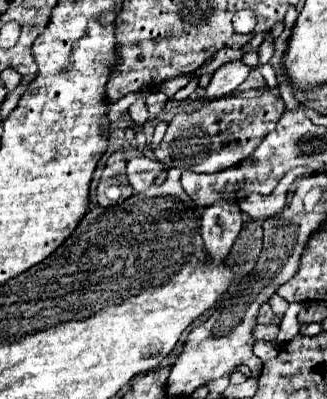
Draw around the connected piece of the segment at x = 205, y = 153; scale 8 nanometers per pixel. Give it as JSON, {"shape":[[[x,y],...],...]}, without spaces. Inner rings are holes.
{"shape":[[[265,90],[257,98],[221,98],[203,104],[201,108],[193,108],[189,112],[177,114],[155,150],[155,156],[161,164],[169,168],[193,170],[193,172],[221,172],[247,160],[253,154],[253,148],[275,128],[281,114],[285,112],[283,98],[279,90]],[[231,150],[231,162],[225,162],[225,152]]]}

